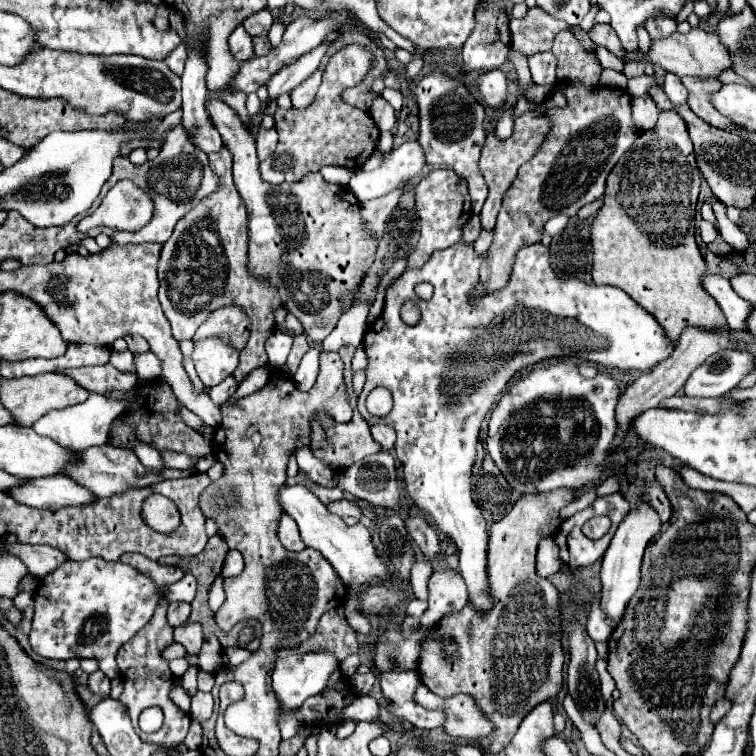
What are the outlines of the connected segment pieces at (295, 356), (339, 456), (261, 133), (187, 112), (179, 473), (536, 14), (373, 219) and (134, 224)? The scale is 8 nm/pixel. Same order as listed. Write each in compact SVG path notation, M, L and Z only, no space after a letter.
M278 324L278 330L286 332L286 334L290 334L290 336L294 338L294 344L292 344L292 349L288 356L288 368L290 368L290 374L294 375L304 354L310 350L310 344L308 344L308 340L306 340L306 336L304 336L304 334L294 336L292 332L284 330L284 328L282 328L282 324Z
M342 346L342 348L340 348L340 356L342 356L342 360L344 360L344 378L346 378L350 405L353 409L352 420L346 422L346 424L338 424L338 422L334 422L332 418L326 418L326 416L322 414L322 416L318 416L318 418L314 420L314 424L312 424L312 444L310 444L310 450L312 450L314 456L320 458L322 462L326 462L326 458L328 458L328 466L332 466L332 470L336 470L336 472L348 468L350 464L362 460L362 458L368 456L368 454L376 454L376 452L382 450L382 446L380 446L378 442L374 442L374 438L372 438L372 434L370 434L368 422L360 416L360 412L357 409L357 401L355 400L358 399L358 396L353 393L352 368L350 368L350 360L352 360L352 356L354 356L354 350L356 350L354 346Z
M264 128L258 130L258 134L256 134L256 152L258 152L260 162L266 160L274 152L276 142L278 142L276 130L264 130Z
M200 46L190 48L186 68L182 74L182 128L186 130L188 140L202 152L212 154L220 152L222 138L208 118L206 112L206 60L202 60Z
M106 444L102 448L82 450L82 456L86 456L86 464L82 464L82 468L74 468L74 472L70 472L70 476L74 480L78 480L84 488L90 488L96 496L102 496L102 498L122 494L128 488L146 488L146 486L152 486L166 478L186 478L186 476L194 474L192 470L148 470L140 464L140 460L136 458L134 452L122 452L122 448L110 448L110 444Z
M538 6L530 8L522 20L510 20L512 48L526 58L538 52L548 52L554 36L562 30L570 30L570 26L546 16L546 12L542 12Z
M402 190L390 192L390 194L384 196L384 198L370 200L370 202L362 202L362 204L360 204L362 220L366 222L364 226L366 226L366 230L368 230L370 234L374 234L376 240L382 238L382 234L384 234L384 224L386 224L390 212L396 208L400 194L402 194Z
M122 180L110 188L102 204L92 214L80 220L78 230L88 232L96 226L110 226L120 231L135 232L150 221L153 212L152 198L136 184L130 184L130 180Z

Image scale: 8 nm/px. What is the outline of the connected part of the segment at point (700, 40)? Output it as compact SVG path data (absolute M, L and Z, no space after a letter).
M694 28L688 34L674 32L666 40L652 42L652 52L648 54L648 60L666 72L674 72L680 78L682 76L696 76L696 78L718 78L724 70L732 68L732 58L728 54L728 48L720 42L720 36L716 32L704 32L702 28Z

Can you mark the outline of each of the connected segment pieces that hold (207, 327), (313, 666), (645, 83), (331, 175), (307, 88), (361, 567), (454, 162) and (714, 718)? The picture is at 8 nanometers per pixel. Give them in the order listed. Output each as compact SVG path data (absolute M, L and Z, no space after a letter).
M230 304L210 312L208 320L194 334L194 342L210 336L218 336L232 344L236 350L242 350L250 336L250 320L244 308L240 308L238 304Z
M310 652L310 654L286 654L282 658L276 658L274 670L272 670L272 690L280 706L280 718L278 718L278 728L282 738L292 738L298 732L300 720L296 718L296 712L304 704L306 698L320 694L326 688L328 676L338 668L338 662L332 654L326 652Z
M644 74L644 76L640 76L640 78L630 78L626 90L628 90L628 94L630 94L632 98L638 98L638 96L646 94L648 88L650 88L650 84L654 84L654 82L656 82L656 76L646 76L646 74Z
M326 166L320 170L322 176L326 176L326 182L330 184L340 184L340 186L346 186L352 172L350 170L344 170L344 168L334 168L334 166Z
M324 56L320 68L290 92L292 108L308 108L308 106L314 102L314 96L316 96L316 92L318 92L320 82L322 82L322 70L326 68L326 62L328 62L328 58Z
M282 486L278 498L280 498L280 506L284 508L284 512L296 520L304 544L308 548L318 550L332 564L332 568L336 570L338 578L342 580L342 584L348 588L350 594L356 592L360 586L370 584L376 578L382 582L392 578L388 574L386 564L382 562L382 558L378 556L372 544L370 532L362 524L346 526L342 518L328 512L328 508L304 486Z
M434 72L426 74L416 90L416 100L420 106L420 138L418 142L424 148L426 154L426 164L434 166L450 166L460 178L464 178L468 184L468 194L472 198L472 212L480 214L482 204L488 196L488 186L480 174L478 160L480 160L480 150L486 140L484 132L484 118L486 110L476 98L468 92L466 86L456 82L456 78L450 78L448 74Z
M720 698L720 700L712 706L712 712L710 712L710 722L712 722L712 724L720 722L720 720L726 716L726 712L730 710L730 706L732 706L732 702L730 702L730 700Z

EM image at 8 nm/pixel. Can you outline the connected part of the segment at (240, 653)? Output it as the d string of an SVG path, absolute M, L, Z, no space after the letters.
M226 648L222 652L222 660L226 666L238 666L244 660L248 660L248 656L250 656L250 650L246 648Z

